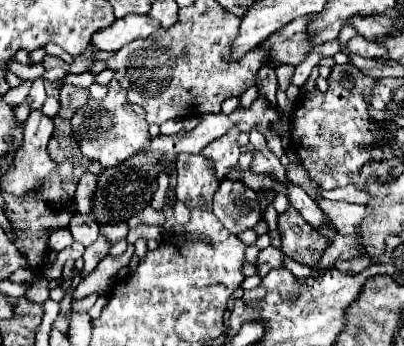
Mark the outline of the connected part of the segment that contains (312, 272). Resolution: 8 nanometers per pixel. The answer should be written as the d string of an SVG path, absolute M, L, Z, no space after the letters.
M286 259L286 267L288 267L288 269L292 271L292 275L296 275L296 277L318 277L318 275L320 275L318 269L304 267L304 265L294 263L294 261L290 261L290 259Z

